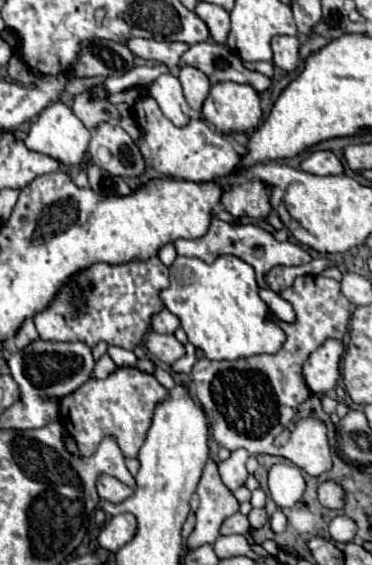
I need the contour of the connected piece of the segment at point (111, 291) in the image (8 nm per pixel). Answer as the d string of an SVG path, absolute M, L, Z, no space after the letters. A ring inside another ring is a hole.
M155 256L115 266L97 262L71 274L47 310L33 316L33 322L43 340L81 340L89 348L103 340L109 346L135 350L151 330L151 318L165 308L159 292L167 286L167 266Z

